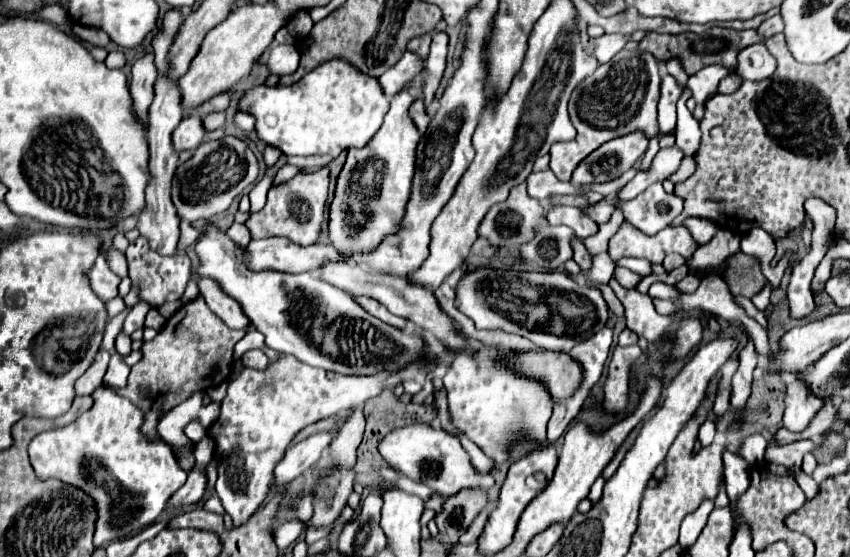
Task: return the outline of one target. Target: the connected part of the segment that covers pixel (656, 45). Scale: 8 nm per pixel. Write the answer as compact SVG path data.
M708 28L704 34L658 34L658 32L648 32L642 42L640 42L640 50L648 50L652 52L660 62L666 60L666 52L678 52L684 68L686 70L698 70L710 64L720 64L728 70L736 70L738 66L738 52L744 50L746 46L752 46L756 42L764 42L764 36L760 36L756 30L744 30L744 32L736 32L730 28Z

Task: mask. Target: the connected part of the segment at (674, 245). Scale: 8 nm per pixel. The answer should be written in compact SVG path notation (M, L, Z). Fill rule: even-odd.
M622 222L618 232L610 238L608 254L612 260L620 258L646 258L652 264L662 264L668 254L680 254L688 262L700 244L692 238L686 226L672 226L662 230L660 234L648 236L640 232L636 226Z

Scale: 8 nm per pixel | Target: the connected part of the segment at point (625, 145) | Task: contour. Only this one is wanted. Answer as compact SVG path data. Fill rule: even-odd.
M630 132L628 136L608 140L576 166L570 182L572 184L610 182L622 176L626 170L630 170L640 160L640 156L644 156L646 148L648 136L644 136L644 132Z

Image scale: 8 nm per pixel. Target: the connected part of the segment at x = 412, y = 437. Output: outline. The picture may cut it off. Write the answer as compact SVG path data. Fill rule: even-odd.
M410 424L404 428L398 428L384 436L380 442L380 454L384 460L398 470L400 474L408 476L414 482L426 484L440 496L452 496L462 488L492 488L494 478L490 474L478 474L470 466L470 458L460 444L460 438L442 430L442 428L432 428L430 424Z

